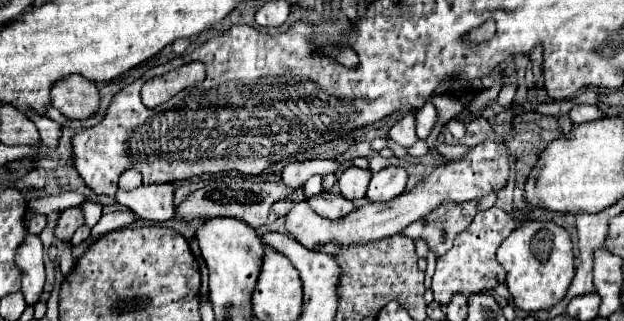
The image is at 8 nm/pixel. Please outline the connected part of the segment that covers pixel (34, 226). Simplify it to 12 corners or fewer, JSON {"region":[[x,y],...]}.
{"region":[[33,215],[27,231],[39,235],[45,229],[45,215]]}

